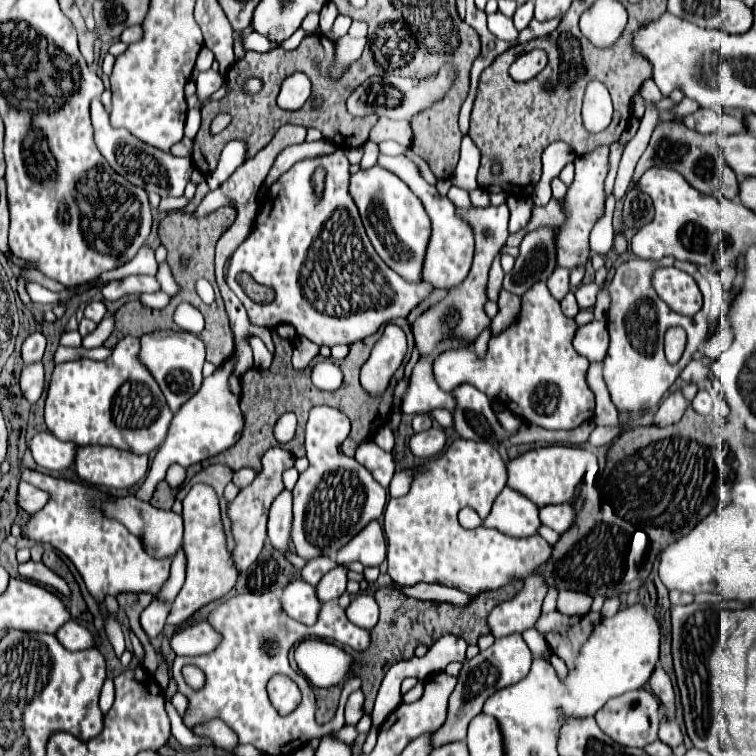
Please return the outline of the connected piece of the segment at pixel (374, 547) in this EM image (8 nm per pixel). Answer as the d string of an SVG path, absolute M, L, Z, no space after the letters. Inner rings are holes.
M372 522L362 530L362 534L354 536L350 544L346 544L336 554L338 564L362 562L364 566L382 566L386 562L386 540L378 522Z

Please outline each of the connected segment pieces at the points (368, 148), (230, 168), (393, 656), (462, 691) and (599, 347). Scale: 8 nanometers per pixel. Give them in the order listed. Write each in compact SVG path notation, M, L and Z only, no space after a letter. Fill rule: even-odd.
M368 140L368 142L364 144L364 158L362 158L360 166L362 166L362 168L370 168L370 166L374 166L374 164L378 162L378 154L380 154L380 150L378 150L378 144Z
M242 140L228 142L222 150L222 156L220 156L220 162L218 162L216 170L206 176L206 182L208 182L210 190L218 188L236 170L236 166L242 164L244 160L246 160L246 144Z
M512 582L510 586L502 588L502 590L492 590L492 592L486 592L478 598L472 598L470 606L466 610L458 610L450 604L436 604L436 602L422 602L422 600L416 600L416 598L410 598L406 596L400 588L396 586L386 586L382 590L378 590L374 594L378 606L380 606L380 620L376 624L376 634L374 630L370 632L372 634L372 644L370 644L370 650L366 650L366 654L360 654L358 658L354 658L360 666L358 666L358 676L362 680L362 692L366 696L366 702L364 702L364 710L366 712L372 712L372 706L374 706L374 700L376 700L376 692L380 688L380 682L384 678L384 674L388 672L388 668L394 664L394 662L400 662L400 660L406 660L406 658L412 658L414 656L414 650L418 644L426 644L426 646L432 646L436 640L440 640L444 634L454 634L454 636L464 636L470 644L476 644L480 636L484 634L490 634L490 628L488 628L488 614L504 600L506 602L506 596L512 596L512 592L516 592L520 586L520 582Z
M510 634L504 638L498 638L488 650L482 650L476 658L472 658L460 672L458 676L458 686L454 690L454 694L450 696L450 706L448 706L448 720L444 722L444 726L440 730L434 732L432 736L432 744L438 748L442 744L448 742L456 742L456 740L464 740L466 738L466 728L470 724L470 720L474 716L478 716L482 712L482 704L484 700L506 688L512 686L514 682L520 682L532 664L532 652L528 650L526 642L522 640L520 634Z
M588 322L580 326L574 334L572 346L578 354L586 356L590 362L602 362L608 350L608 330L606 322Z

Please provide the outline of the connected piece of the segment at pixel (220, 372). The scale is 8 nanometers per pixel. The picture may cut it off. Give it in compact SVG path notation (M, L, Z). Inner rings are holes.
M226 360L210 378L204 380L202 390L198 390L198 394L194 394L194 398L190 398L190 402L186 402L186 406L182 406L174 414L168 436L166 436L164 444L158 448L154 462L148 470L148 476L136 492L138 500L150 502L150 498L156 490L156 484L160 480L164 480L170 464L176 462L176 464L188 468L192 464L198 464L206 458L212 458L212 456L228 450L230 446L234 446L238 442L238 438L242 436L242 430L244 430L244 420L220 420L220 410L226 414L232 414L238 410L238 398L230 390L230 376L232 376L232 360Z

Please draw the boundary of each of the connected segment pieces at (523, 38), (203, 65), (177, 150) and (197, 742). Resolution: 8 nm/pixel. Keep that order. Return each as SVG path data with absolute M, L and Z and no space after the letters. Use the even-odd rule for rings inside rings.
M532 20L532 24L526 30L520 32L520 36L518 36L518 40L514 44L524 44L524 42L528 42L532 38L548 36L550 32L556 30L556 26L558 26L558 20L554 20L554 22L536 22L536 20Z
M202 48L202 50L200 50L200 54L198 54L198 60L196 60L196 68L198 68L200 72L210 70L212 62L214 62L214 54L210 54L210 50Z
M184 138L176 143L170 149L170 152L176 157L186 157L186 145L187 145L187 156L191 156L193 150L194 141L192 139Z
M166 700L166 712L168 712L168 718L170 718L170 722L172 722L172 736L174 736L182 746L202 746L202 744L210 746L210 740L208 740L208 738L198 738L198 736L194 736L194 734L184 726L184 722L182 722L182 718L178 716L176 708L174 708L168 700Z

